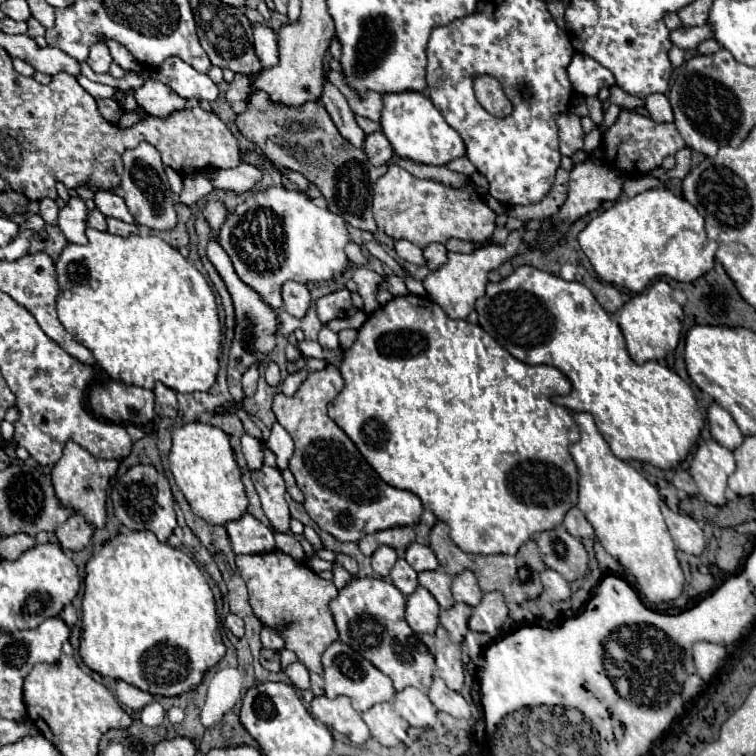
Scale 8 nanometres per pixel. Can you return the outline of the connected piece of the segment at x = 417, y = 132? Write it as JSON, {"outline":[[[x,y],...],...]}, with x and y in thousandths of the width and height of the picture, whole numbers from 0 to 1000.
{"outline":[[[537,120],[537,123],[508,126],[508,144],[505,144],[503,165],[505,163],[508,163],[505,176],[516,187],[521,202],[532,210],[542,210],[542,213],[561,216],[561,218],[590,218],[616,205],[611,181],[590,163],[585,149],[558,123]]]}

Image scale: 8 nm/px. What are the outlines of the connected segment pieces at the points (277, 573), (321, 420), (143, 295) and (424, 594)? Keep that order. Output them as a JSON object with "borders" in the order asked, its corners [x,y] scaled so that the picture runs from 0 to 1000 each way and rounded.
{"borders":[[[[373,729],[341,731],[341,734],[312,734],[312,750],[328,776],[331,803],[336,813],[352,827],[352,803],[373,806],[370,808],[370,837],[378,848],[378,858],[394,866],[394,874],[405,880],[407,888],[426,893],[423,869],[434,853],[447,845],[442,816],[434,806],[434,798],[447,787],[447,779],[439,769],[421,763],[405,745],[392,745],[384,734]]],[[[434,483],[426,491],[410,491],[389,525],[373,520],[362,525],[360,541],[365,554],[392,589],[389,604],[384,607],[384,623],[405,657],[402,673],[426,702],[442,708],[447,716],[471,718],[495,702],[553,694],[561,676],[558,663],[542,649],[529,649],[508,639],[460,575],[431,549],[434,533],[452,517],[452,509],[455,504],[447,485]]],[[[116,303],[114,313],[114,324],[90,321],[79,335],[79,343],[71,348],[79,380],[74,411],[85,435],[122,464],[127,480],[151,504],[198,517],[209,504],[238,520],[275,517],[288,493],[294,433],[286,393],[267,361],[262,361],[230,327],[217,321],[212,313],[172,311],[164,316],[127,303]]],[[[553,776],[545,787],[540,787],[537,821],[540,821],[542,832],[548,832],[548,837],[574,840],[574,835],[579,829],[579,813],[582,813],[582,800],[569,787],[566,779]]]]}

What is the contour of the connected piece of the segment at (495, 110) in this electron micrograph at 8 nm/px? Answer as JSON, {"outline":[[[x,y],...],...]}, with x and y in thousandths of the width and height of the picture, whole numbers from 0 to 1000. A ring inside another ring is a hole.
{"outline":[[[648,99],[627,102],[627,120],[630,120],[632,136],[653,155],[672,155],[677,149],[677,139],[667,126],[664,112],[656,102],[648,102]]]}

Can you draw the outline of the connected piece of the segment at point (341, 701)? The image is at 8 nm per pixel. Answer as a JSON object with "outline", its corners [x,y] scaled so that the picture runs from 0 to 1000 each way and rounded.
{"outline":[[[431,919],[415,922],[410,943],[415,951],[437,959],[471,985],[481,985],[489,978],[489,964],[484,964],[479,946],[466,935],[460,922],[444,925],[434,925]]]}

